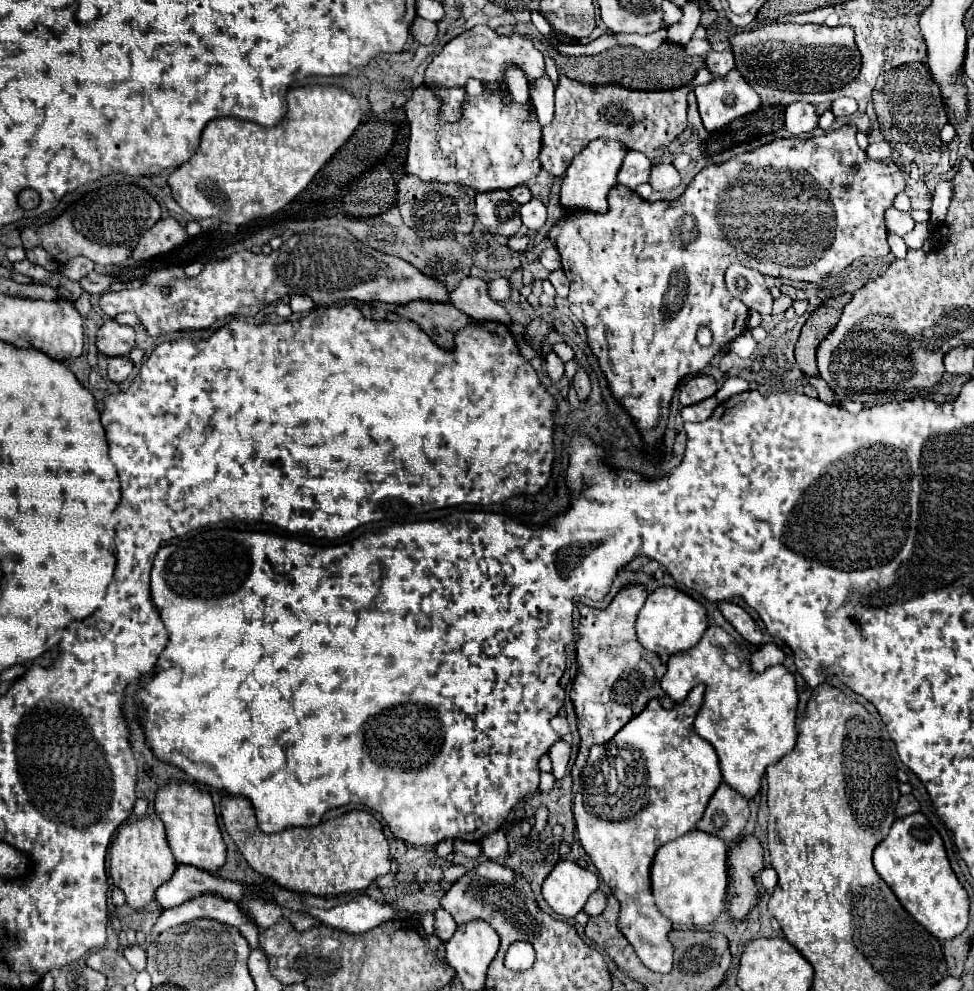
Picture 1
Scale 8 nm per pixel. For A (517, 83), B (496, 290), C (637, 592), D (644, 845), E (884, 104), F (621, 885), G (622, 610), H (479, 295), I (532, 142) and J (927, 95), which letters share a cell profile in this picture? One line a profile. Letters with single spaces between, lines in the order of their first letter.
A
B
C G
D F
E J
H
I

